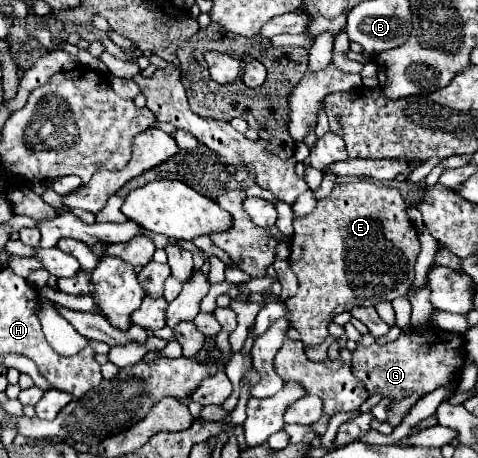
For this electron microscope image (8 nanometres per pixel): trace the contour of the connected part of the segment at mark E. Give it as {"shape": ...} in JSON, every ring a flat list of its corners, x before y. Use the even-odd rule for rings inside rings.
{"shape":[[368,180,336,184,328,198,320,200,308,216,294,218,294,236,290,246,290,266,298,276,298,294,286,300,292,312,290,324,300,330,304,346,322,344,328,336,332,318,354,306,376,306,382,300,406,296,414,280,414,264,420,252,416,228,408,218,408,204,400,190]]}

